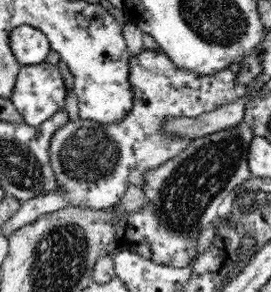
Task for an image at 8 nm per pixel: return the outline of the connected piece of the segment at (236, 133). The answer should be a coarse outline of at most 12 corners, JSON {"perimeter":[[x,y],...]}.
{"perimeter":[[242,122],[143,180],[105,252],[186,267],[218,206],[253,176]]}

